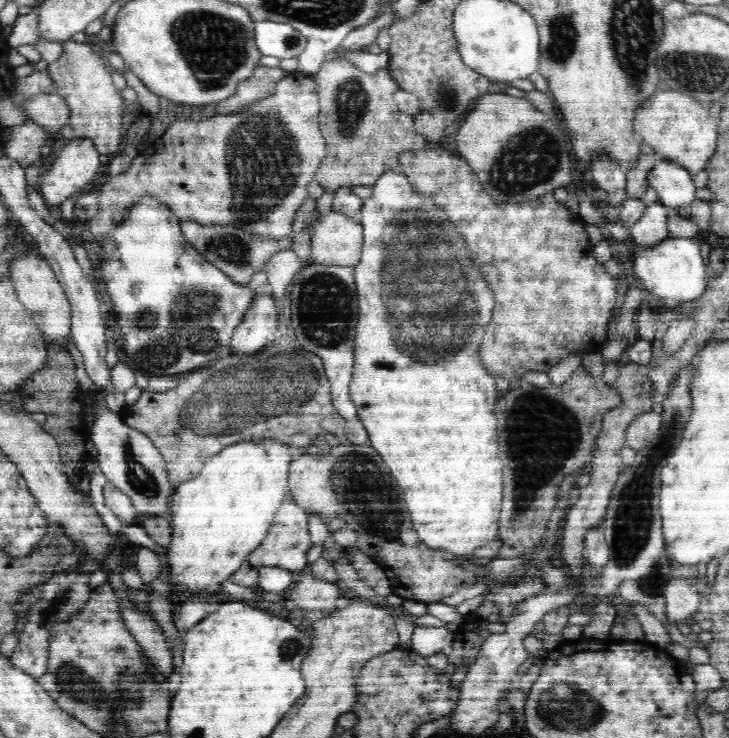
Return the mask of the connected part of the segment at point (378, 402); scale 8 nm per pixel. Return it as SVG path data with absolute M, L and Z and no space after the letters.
M386 169L377 179L370 197L363 201L356 215L358 222L363 226L363 245L359 263L353 270L359 308L353 344L355 349L352 382L349 388L350 397L356 406L357 417L368 430L372 446L382 454L384 460L388 460L392 474L396 476L400 488L404 488L408 508L412 508L412 520L416 520L415 528L420 532L418 536L430 548L444 548L462 558L470 556L476 547L484 546L490 538L498 535L498 516L501 514L502 462L498 462L500 450L498 450L498 444L494 444L498 442L496 440L498 420L496 420L496 414L492 412L496 408L498 392L496 392L495 378L488 373L483 360L480 360L480 344L483 344L484 334L492 316L494 294L488 288L488 282L484 282L484 276L474 268L474 263L466 250L464 237L456 229L456 225L448 220L446 209L440 207L430 197L422 197L418 191L414 191L408 177L398 169Z

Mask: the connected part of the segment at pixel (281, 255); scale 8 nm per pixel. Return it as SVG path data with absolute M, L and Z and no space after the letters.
M291 248L276 252L266 262L264 266L265 289L270 292L270 295L275 296L276 304L286 305L289 287L304 265L305 263L296 256Z

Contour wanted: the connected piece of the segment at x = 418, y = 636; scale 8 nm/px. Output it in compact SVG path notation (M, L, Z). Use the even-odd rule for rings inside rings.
M416 626L411 636L412 651L422 656L432 656L433 654L446 652L459 635L445 627L419 627Z

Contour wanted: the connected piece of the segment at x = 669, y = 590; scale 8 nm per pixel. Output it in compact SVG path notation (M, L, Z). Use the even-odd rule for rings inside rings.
M700 579L672 580L663 592L667 619L678 624L682 618L692 617L700 604L700 592L705 588Z

